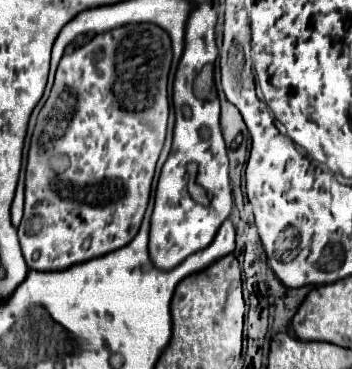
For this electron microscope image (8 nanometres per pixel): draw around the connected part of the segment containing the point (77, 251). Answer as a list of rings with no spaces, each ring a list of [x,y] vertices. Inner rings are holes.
[[[129,23],[127,27],[119,27],[115,31],[107,31],[103,35],[95,35],[87,45],[75,49],[69,55],[63,55],[57,75],[51,89],[49,99],[45,101],[43,109],[39,111],[39,121],[35,125],[29,157],[27,157],[27,177],[25,177],[25,215],[19,225],[19,241],[23,249],[23,257],[29,265],[29,269],[35,271],[61,271],[71,265],[89,261],[93,257],[107,255],[115,249],[121,249],[127,245],[139,231],[143,213],[149,203],[151,193],[151,181],[155,175],[155,163],[159,159],[159,153],[165,143],[165,129],[167,129],[167,117],[169,117],[169,99],[167,99],[167,79],[171,69],[171,39],[167,31],[153,23]]]

